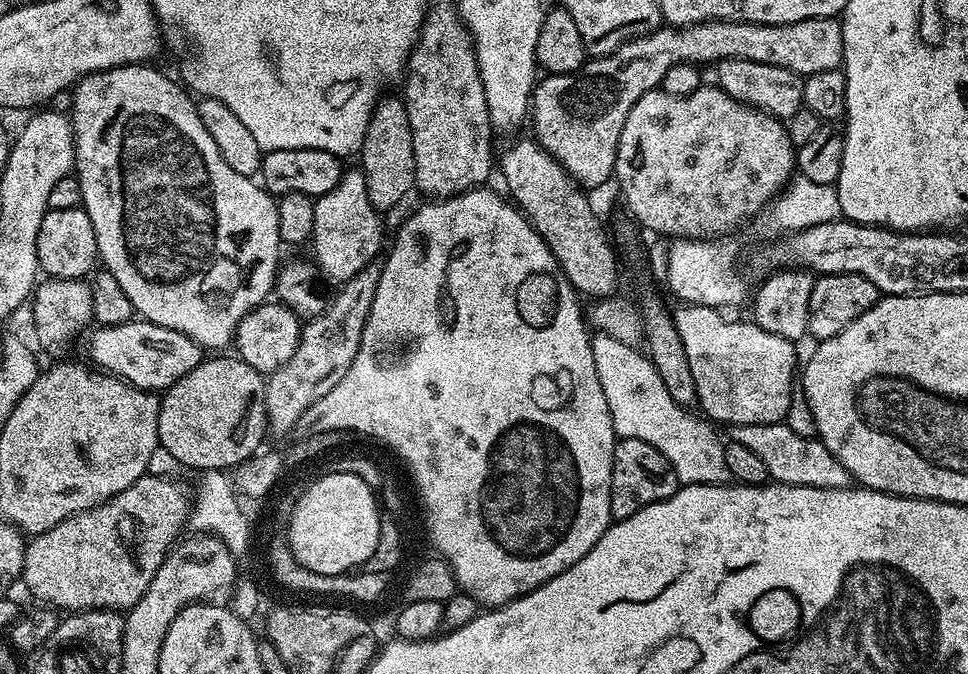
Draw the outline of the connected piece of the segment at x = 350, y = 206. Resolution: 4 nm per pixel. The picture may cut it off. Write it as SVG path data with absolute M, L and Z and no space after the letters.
M345 171L338 186L334 186L334 190L326 194L315 197L315 201L310 249L312 248L313 254L316 255L314 263L317 269L323 275L325 272L330 279L336 280L335 282L354 278L358 270L373 263L381 255L380 243L384 240L384 224L380 221L382 212L370 202L363 171Z

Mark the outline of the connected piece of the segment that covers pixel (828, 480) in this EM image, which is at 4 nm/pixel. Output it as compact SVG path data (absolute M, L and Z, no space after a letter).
M787 422L779 424L737 424L731 429L731 443L754 450L754 455L766 465L769 477L777 484L805 484L815 488L849 487L848 471L826 450L819 438L794 434Z

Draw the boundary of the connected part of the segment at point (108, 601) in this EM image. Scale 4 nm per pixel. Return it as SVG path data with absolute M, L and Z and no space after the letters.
M146 474L138 478L134 486L122 490L122 494L114 499L99 504L96 508L87 508L77 516L67 516L50 530L33 535L24 550L22 573L22 584L24 580L29 594L37 596L45 605L67 610L72 614L84 614L89 610L133 608L142 598L142 594L146 594L154 574L158 574L162 562L177 543L181 535L180 527L189 523L190 496L188 498L187 490L178 480Z

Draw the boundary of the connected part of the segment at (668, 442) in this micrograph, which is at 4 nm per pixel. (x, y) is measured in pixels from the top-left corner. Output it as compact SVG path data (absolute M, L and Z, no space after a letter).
M592 336L594 370L598 370L598 382L602 382L602 394L606 394L606 406L610 406L610 418L617 437L638 438L638 442L654 446L654 450L670 462L681 485L725 483L729 479L725 441L716 437L717 429L707 419L695 420L691 411L675 404L666 385L658 378L658 370L652 361L647 355L640 353L639 356L636 351L633 345L618 338Z

